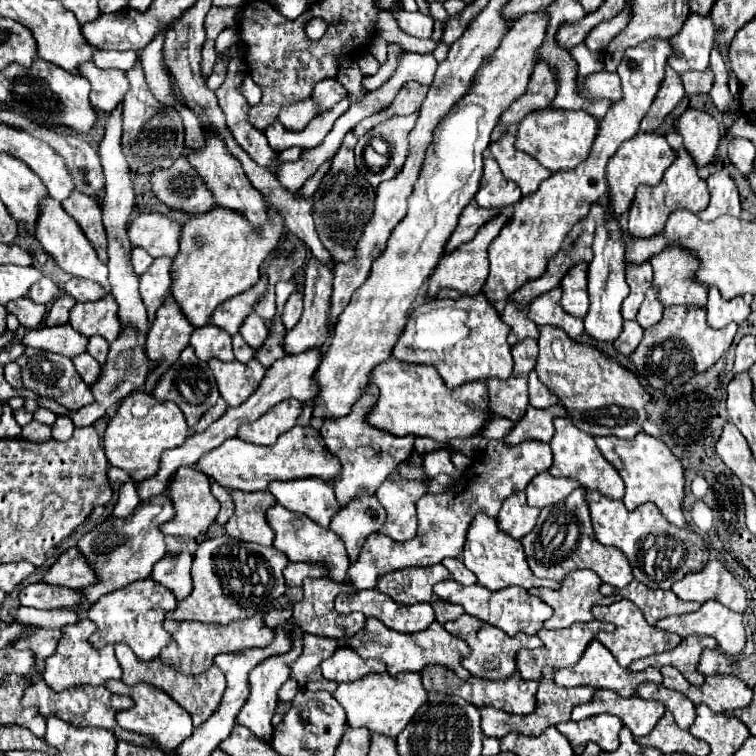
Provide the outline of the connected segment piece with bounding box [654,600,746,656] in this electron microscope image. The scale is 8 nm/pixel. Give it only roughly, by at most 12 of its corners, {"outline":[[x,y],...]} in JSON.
{"outline":[[714,600],[654,624],[662,632],[714,636],[724,654],[746,644],[742,614]]}

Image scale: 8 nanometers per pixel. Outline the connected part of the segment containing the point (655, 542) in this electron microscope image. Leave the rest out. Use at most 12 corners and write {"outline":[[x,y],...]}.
{"outline":[[586,494],[596,540],[634,578],[670,588],[708,562],[704,540],[656,504]]}

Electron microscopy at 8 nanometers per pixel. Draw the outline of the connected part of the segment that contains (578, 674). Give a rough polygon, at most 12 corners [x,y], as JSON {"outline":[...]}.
{"outline":[[592,640],[580,662],[554,670],[558,686],[608,688],[630,698],[638,684],[660,684],[660,670],[620,668]]}

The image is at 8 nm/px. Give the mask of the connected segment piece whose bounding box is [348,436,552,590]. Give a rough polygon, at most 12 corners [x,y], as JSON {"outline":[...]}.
{"outline":[[452,440],[472,464],[418,500],[408,542],[372,534],[348,568],[382,574],[458,558],[466,530],[552,466],[548,444]]}

